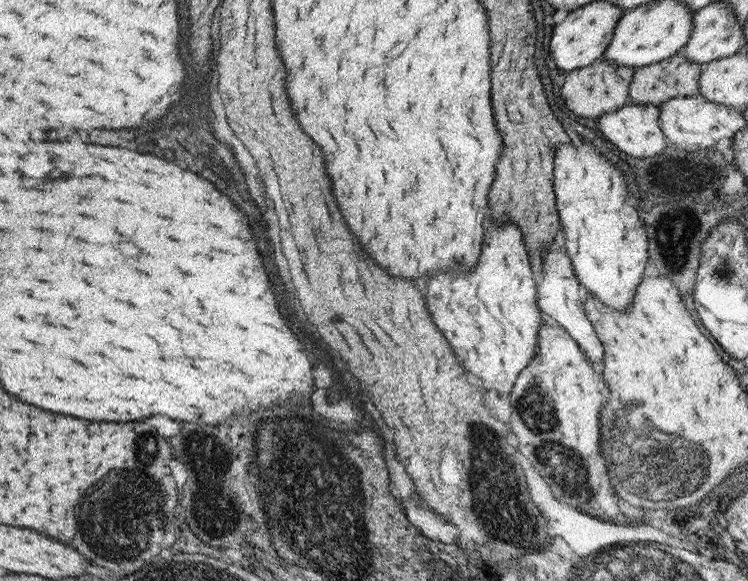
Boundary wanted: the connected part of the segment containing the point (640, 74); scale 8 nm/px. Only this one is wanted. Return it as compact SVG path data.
M681 52L672 54L665 60L634 69L629 83L627 103L643 106L659 106L673 97L691 96L698 92L698 78L702 65L688 61Z

